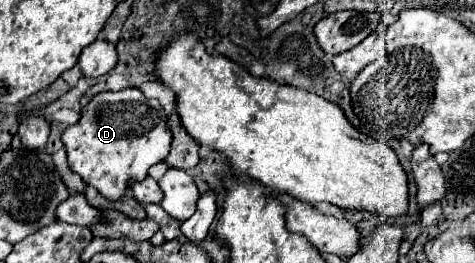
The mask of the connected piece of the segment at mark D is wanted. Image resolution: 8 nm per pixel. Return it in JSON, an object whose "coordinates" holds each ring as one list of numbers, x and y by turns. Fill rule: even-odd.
{"coordinates":[[131,87,117,93,99,93,83,107,81,119,61,135,69,169,95,187,105,199,117,201,131,181,143,181,151,165,163,161,171,149,171,131,157,99,147,99]]}

